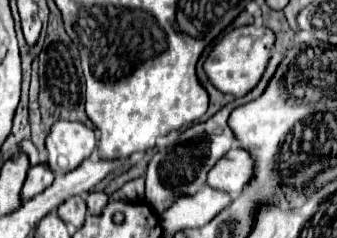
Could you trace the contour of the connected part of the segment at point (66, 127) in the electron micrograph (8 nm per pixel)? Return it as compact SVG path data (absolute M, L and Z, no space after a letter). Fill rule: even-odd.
M56 122L46 138L48 166L54 174L66 174L78 168L96 148L94 130L80 122Z

